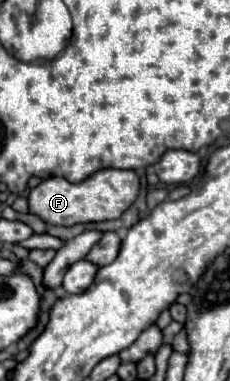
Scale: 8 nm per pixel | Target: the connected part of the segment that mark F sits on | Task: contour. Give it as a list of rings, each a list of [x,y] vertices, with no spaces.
[[[99,169],[81,183],[70,183],[61,177],[45,179],[29,193],[27,201],[29,201],[29,213],[41,217],[47,225],[71,227],[77,223],[109,221],[121,217],[123,211],[129,209],[131,203],[137,199],[137,193],[139,193],[139,177],[135,175],[135,171]]]

